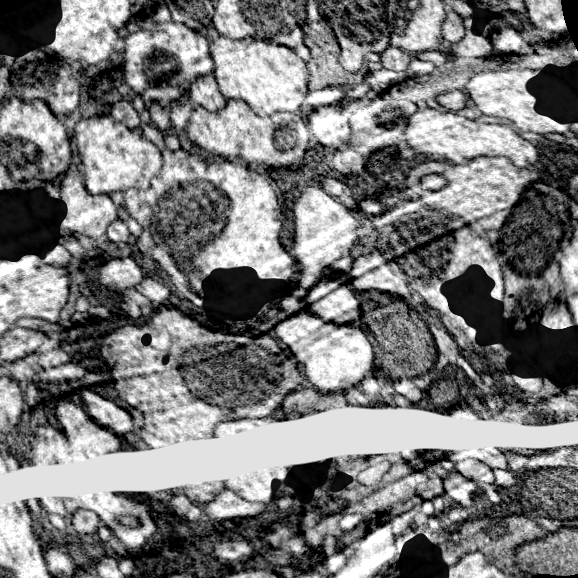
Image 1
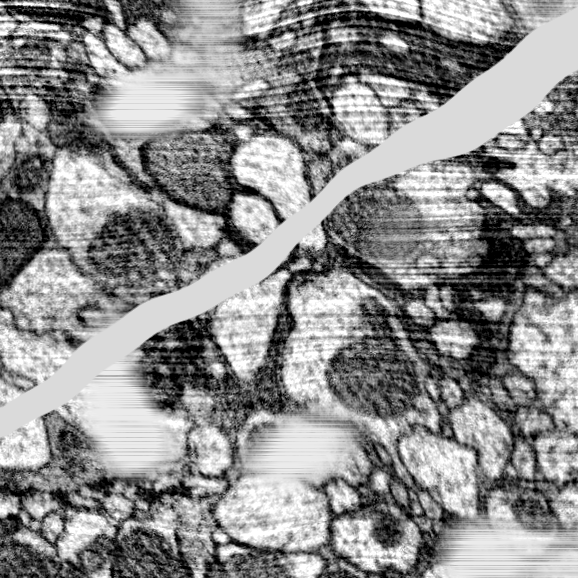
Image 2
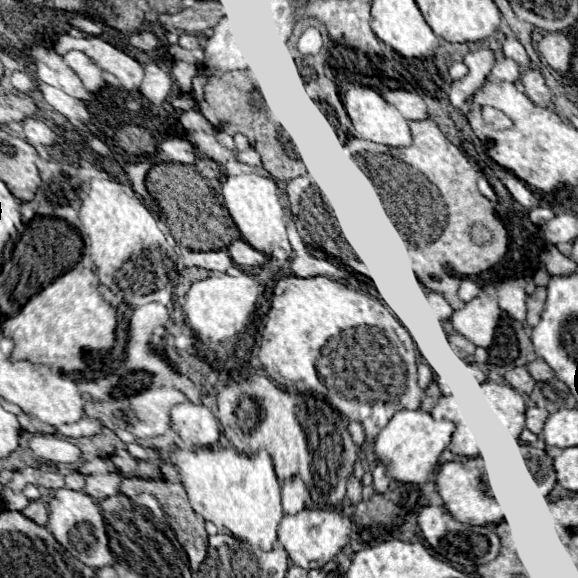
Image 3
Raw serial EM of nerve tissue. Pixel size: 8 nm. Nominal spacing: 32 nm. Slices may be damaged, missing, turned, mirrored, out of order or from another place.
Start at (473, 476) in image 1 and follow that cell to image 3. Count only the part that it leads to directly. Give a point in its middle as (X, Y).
(89, 73)

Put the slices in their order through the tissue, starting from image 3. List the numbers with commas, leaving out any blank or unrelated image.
3, 2, 1

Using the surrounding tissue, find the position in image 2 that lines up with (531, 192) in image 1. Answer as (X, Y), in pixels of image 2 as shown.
(3, 277)

